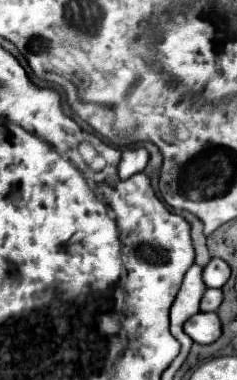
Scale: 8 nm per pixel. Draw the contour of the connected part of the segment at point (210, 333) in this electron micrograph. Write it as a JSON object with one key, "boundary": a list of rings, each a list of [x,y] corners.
{"boundary":[[[197,312],[185,322],[185,332],[197,344],[213,344],[221,336],[219,316],[215,312]]]}

